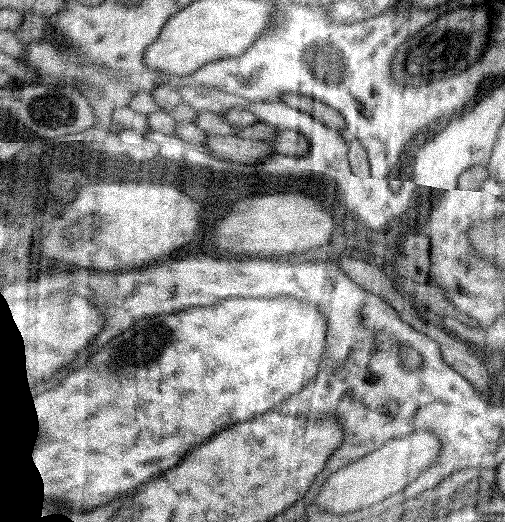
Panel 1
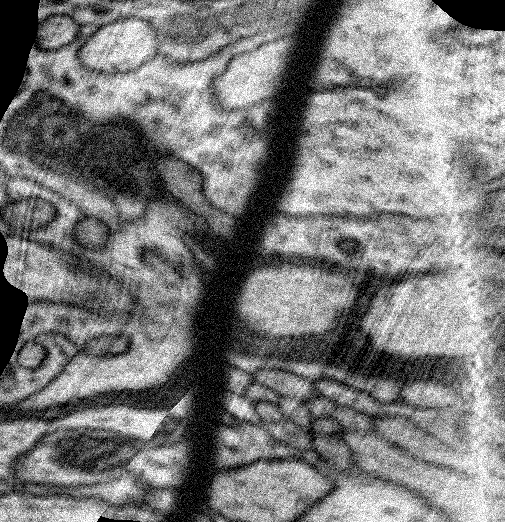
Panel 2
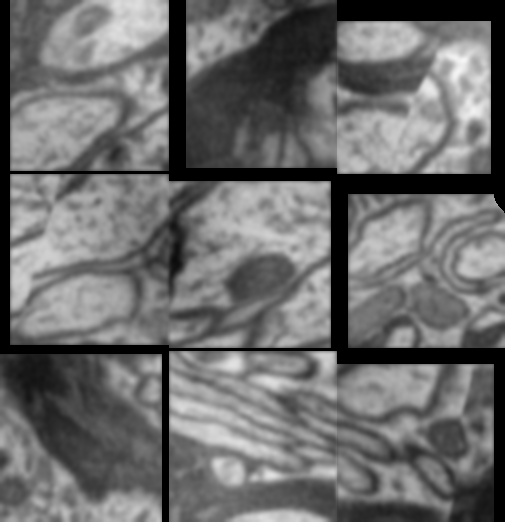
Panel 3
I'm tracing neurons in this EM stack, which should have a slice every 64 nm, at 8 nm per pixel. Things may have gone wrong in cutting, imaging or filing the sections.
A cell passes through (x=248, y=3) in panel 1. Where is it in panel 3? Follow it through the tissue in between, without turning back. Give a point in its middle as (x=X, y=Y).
(x=396, y=376)

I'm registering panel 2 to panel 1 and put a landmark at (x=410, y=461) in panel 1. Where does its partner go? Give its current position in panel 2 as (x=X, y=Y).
(x=261, y=69)

